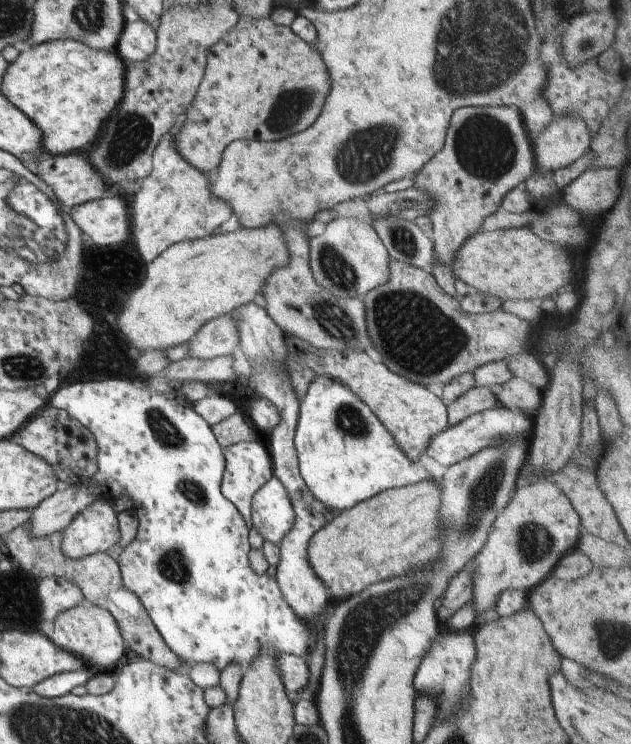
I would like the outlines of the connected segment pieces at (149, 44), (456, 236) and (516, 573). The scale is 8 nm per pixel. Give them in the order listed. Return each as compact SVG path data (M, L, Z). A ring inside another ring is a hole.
M134 20L124 23L124 30L117 42L116 51L123 62L131 67L136 62L144 62L146 58L150 58L156 52L156 47L155 29L144 20Z
M515 107L460 108L447 128L442 150L414 175L414 188L424 190L432 204L427 216L432 222L433 258L454 276L462 298L478 292L464 284L452 270L452 260L462 244L481 231L484 218L501 209L503 198L534 174L533 145L521 112Z
M539 480L519 487L506 508L496 515L486 545L471 565L474 572L471 601L474 602L476 622L482 612L496 606L496 600L504 590L527 593L548 578L558 560L576 546L581 528L570 499L554 482Z

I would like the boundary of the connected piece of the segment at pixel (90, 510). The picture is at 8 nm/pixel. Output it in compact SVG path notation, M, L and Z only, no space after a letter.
M101 499L84 508L62 532L62 554L72 560L110 552L120 542L118 514Z

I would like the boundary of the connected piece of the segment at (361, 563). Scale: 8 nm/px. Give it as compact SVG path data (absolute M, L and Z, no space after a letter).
M422 480L418 484L396 487L375 494L366 500L354 504L352 508L339 511L332 522L328 522L312 536L308 544L308 562L314 574L326 584L330 600L342 601L364 588L390 580L408 576L410 570L422 568L432 560L440 560L442 540L440 540L440 506L442 498L442 480Z

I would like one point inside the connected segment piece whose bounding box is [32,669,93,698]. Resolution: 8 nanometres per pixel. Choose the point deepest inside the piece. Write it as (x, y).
(61, 684)

